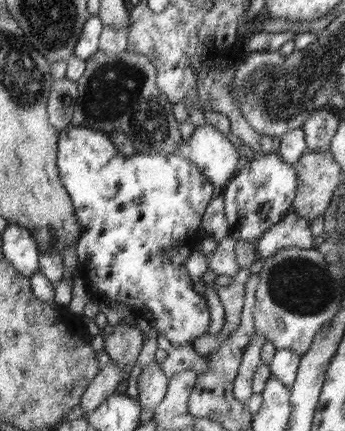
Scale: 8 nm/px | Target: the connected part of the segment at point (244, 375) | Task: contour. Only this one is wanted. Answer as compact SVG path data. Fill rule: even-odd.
M254 333L244 350L233 388L233 395L243 403L247 403L250 396L254 393L251 384L256 369L259 367L259 362L262 362L261 348L263 348L265 342L267 342L265 337Z

